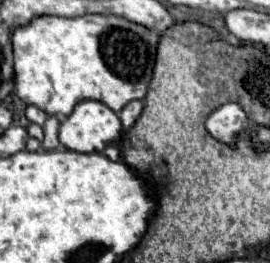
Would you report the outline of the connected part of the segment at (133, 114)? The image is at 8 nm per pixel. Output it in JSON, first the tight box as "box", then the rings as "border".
{"box":[118,101,138,129],"border":[[[130,101],[118,115],[122,119],[122,127],[130,129],[134,125],[134,121],[138,119],[138,101]]]}

